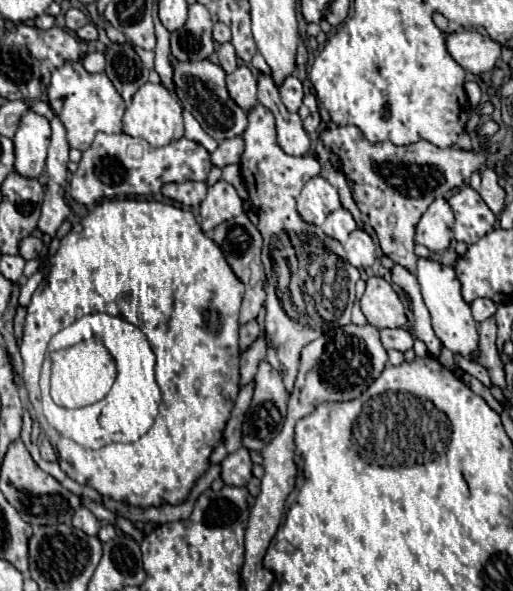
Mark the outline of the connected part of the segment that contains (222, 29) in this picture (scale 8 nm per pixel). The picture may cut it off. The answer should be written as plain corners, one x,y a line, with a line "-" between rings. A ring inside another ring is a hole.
217,22
217,24
213,26
213,38
215,38
219,44
229,42
229,40
231,40
231,30
229,30
229,26

